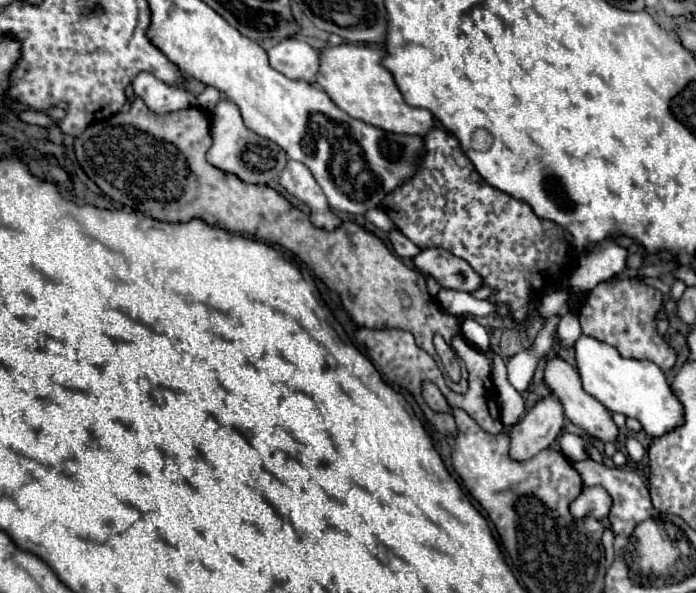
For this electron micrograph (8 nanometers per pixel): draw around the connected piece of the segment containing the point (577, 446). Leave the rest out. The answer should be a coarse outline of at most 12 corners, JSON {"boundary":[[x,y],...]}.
{"boundary":[[572,433],[560,435],[562,453],[586,459],[586,441]]}

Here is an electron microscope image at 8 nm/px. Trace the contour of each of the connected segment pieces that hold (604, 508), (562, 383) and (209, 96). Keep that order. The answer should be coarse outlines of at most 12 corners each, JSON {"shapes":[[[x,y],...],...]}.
{"shapes":[[[584,487],[572,501],[576,519],[602,519],[612,499],[604,487]],[[560,357],[544,367],[564,415],[600,441],[616,441],[610,411],[582,389],[578,371]],[[206,86],[197,97],[197,106],[212,111],[220,100],[216,88]]]}

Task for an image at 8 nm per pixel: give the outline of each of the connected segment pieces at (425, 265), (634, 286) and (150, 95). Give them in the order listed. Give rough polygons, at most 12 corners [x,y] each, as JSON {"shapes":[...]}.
{"shapes":[[[444,249],[414,257],[420,273],[440,287],[470,293],[482,279],[464,259]],[[634,279],[600,283],[580,307],[582,333],[648,359],[676,353],[656,335],[664,297]],[[152,73],[134,79],[134,93],[154,113],[196,105],[190,91]]]}

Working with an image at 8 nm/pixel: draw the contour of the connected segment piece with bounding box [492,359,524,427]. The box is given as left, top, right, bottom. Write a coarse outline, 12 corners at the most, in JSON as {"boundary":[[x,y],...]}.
{"boundary":[[494,359],[504,425],[516,425],[524,411],[522,395],[508,383],[504,367]]}

